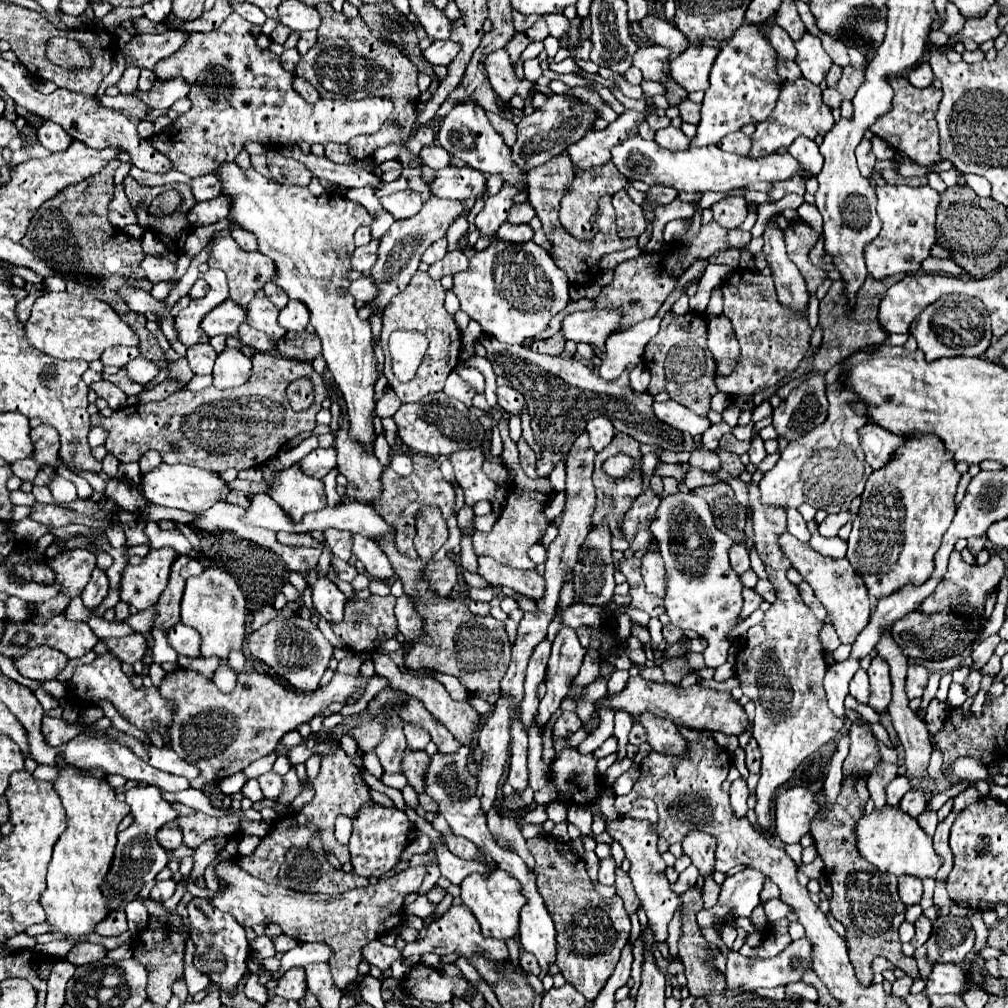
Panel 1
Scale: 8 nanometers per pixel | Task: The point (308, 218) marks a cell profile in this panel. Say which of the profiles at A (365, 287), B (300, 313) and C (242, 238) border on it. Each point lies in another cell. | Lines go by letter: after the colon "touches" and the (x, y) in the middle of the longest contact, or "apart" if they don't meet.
A: touches (347, 294)
B: touches (304, 305)
C: touches (248, 231)

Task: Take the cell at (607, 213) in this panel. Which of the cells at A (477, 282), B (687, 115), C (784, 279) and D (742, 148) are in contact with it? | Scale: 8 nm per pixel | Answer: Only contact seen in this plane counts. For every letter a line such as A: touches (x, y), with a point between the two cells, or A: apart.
A: touches (560, 268)
B: apart
C: apart
D: apart

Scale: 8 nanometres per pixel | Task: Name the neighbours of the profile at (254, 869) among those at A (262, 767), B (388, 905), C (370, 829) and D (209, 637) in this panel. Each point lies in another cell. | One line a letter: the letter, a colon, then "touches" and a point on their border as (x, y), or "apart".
A: apart
B: touches (253, 875)
C: touches (359, 810)
D: apart

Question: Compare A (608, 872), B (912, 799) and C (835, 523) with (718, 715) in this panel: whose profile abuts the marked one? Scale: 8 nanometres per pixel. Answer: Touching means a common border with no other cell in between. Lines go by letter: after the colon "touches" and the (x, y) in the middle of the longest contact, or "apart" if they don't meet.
A: apart
B: apart
C: apart

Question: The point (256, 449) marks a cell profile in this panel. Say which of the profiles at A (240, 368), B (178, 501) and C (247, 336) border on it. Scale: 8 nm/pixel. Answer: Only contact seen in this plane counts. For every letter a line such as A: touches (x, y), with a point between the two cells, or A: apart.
A: touches (239, 385)
B: touches (192, 465)
C: touches (266, 352)

